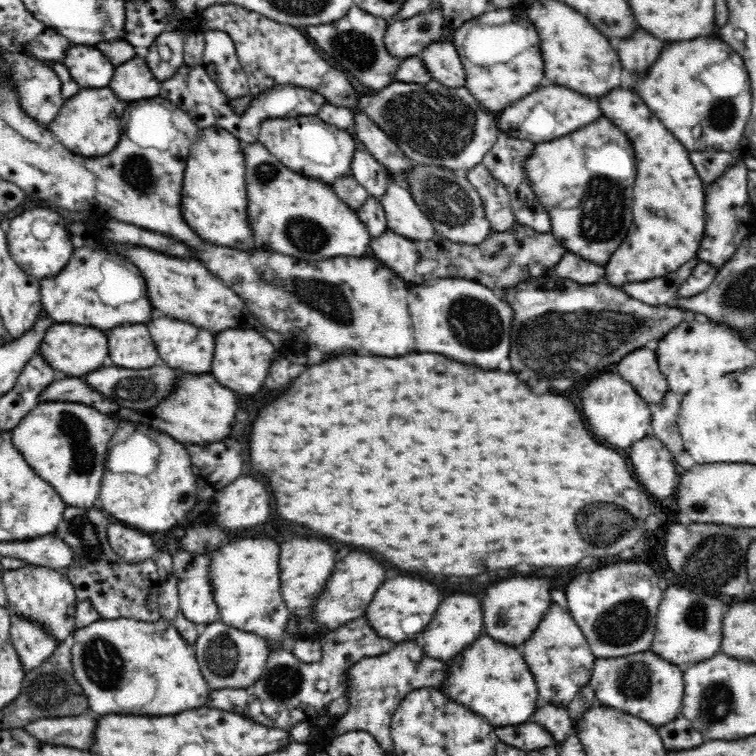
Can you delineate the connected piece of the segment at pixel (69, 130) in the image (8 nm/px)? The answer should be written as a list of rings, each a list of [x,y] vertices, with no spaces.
[[[108,86],[106,88],[81,88],[78,94],[67,98],[58,112],[58,116],[50,122],[48,128],[62,146],[75,155],[83,157],[99,157],[114,150],[121,135],[121,120],[126,118],[129,103],[120,100]]]

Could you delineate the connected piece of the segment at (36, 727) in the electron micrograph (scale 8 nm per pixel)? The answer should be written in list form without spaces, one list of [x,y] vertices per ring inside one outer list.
[[[90,716],[40,718],[24,729],[41,742],[60,747],[89,751],[94,746],[94,729],[98,720]]]

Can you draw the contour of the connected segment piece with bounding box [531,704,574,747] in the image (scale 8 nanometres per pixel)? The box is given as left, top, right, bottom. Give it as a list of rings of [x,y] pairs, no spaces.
[[[540,704],[537,712],[531,717],[533,723],[538,723],[554,737],[557,745],[562,746],[566,738],[572,734],[573,721],[564,707],[553,704]]]

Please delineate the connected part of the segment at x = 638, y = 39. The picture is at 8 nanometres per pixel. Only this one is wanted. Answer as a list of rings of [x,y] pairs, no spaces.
[[[638,28],[632,36],[620,40],[617,52],[624,70],[628,70],[634,76],[640,76],[646,72],[646,68],[650,68],[650,64],[654,64],[662,48],[664,48],[662,40]]]

